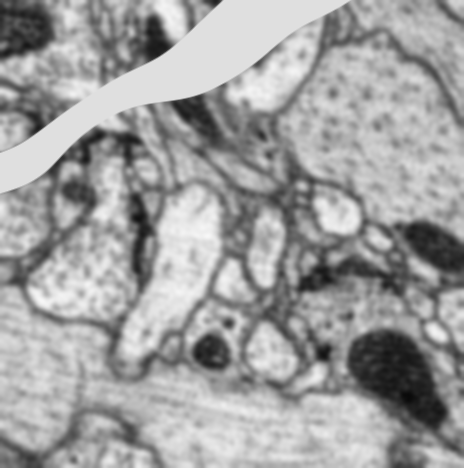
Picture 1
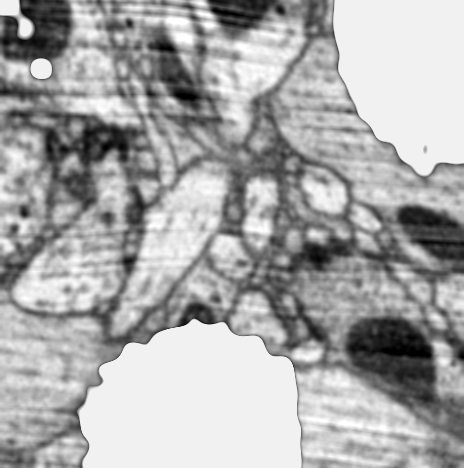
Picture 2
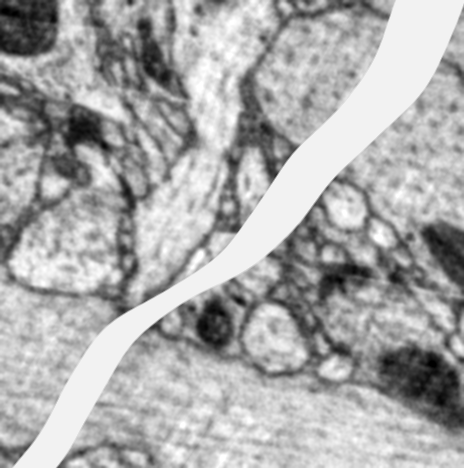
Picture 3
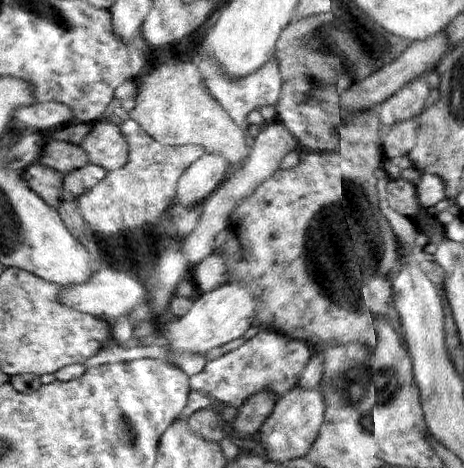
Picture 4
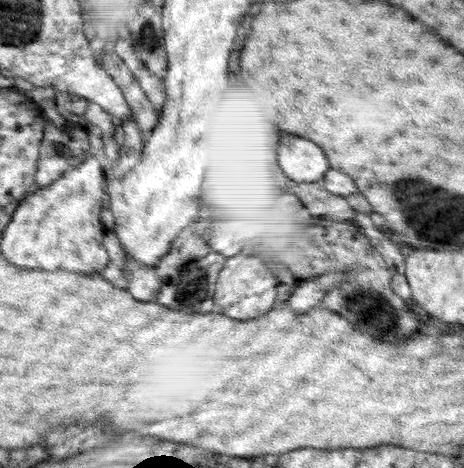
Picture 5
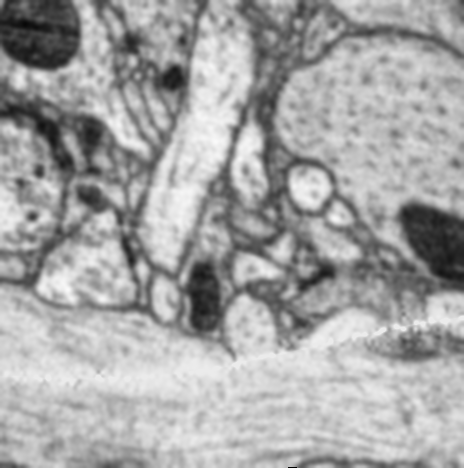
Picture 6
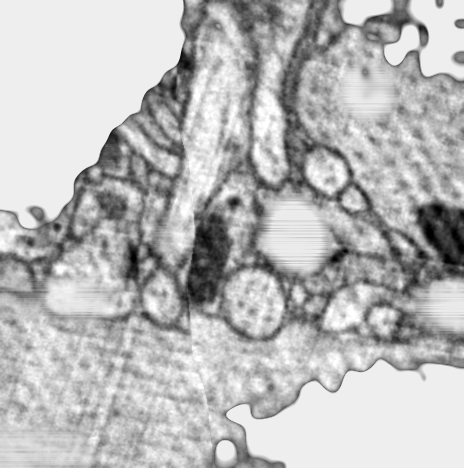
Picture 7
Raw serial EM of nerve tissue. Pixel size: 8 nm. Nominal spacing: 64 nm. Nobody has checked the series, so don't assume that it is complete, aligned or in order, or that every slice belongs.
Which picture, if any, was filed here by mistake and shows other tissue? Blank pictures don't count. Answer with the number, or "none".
4

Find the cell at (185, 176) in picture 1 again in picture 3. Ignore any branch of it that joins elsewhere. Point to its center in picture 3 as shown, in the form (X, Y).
(170, 141)

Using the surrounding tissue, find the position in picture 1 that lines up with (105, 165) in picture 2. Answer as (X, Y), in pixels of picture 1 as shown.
(107, 172)

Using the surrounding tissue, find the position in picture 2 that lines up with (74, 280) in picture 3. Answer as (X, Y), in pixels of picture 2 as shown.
(79, 299)

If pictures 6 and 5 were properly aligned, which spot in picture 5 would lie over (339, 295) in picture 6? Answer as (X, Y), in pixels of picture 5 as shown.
(334, 248)

